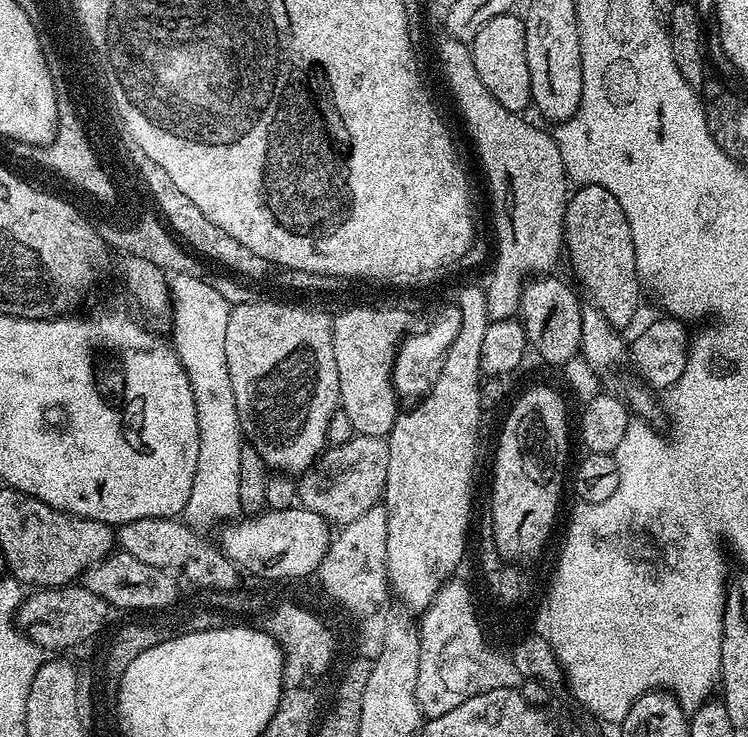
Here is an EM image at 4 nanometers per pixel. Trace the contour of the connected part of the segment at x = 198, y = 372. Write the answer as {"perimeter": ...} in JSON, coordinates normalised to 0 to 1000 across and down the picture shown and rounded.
{"perimeter":[[[234,366],[223,373],[231,440],[227,465],[254,513],[267,585],[265,638],[259,638],[259,659],[243,700],[255,715],[273,719],[293,706],[310,708],[322,699],[318,627],[328,598],[318,573],[318,551],[313,551],[307,502],[302,497],[302,437],[307,437],[311,414],[305,412],[303,404],[286,387],[257,369]]]}

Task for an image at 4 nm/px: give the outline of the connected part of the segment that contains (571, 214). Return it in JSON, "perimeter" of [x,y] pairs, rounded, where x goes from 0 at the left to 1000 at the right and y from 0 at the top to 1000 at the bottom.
{"perimeter":[[[785,248],[771,254],[761,265],[759,278],[754,286],[754,335],[757,353],[765,357],[765,369],[770,373],[769,384],[775,384],[781,389],[779,400],[786,400],[791,406],[787,407],[790,417],[799,419],[818,445],[834,448],[856,418],[858,381],[850,366],[850,341],[848,323],[842,318],[842,301],[832,280],[826,280],[826,269],[821,269],[816,258]]]}

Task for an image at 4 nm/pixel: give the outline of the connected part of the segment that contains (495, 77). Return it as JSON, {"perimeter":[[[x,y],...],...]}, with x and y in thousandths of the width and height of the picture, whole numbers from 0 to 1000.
{"perimeter":[[[690,19],[655,24],[655,30],[635,39],[628,64],[634,95],[639,95],[639,106],[644,106],[650,122],[655,122],[655,128],[660,128],[660,133],[666,133],[676,149],[705,153],[711,140],[711,123],[709,90],[703,90],[703,41],[699,26],[694,20],[690,23]]]}

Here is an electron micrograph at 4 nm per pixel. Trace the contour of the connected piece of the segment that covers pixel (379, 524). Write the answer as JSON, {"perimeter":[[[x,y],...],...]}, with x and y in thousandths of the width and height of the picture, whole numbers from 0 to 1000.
{"perimeter":[[[512,682],[500,685],[489,697],[479,697],[445,726],[425,772],[428,792],[444,814],[451,814],[465,830],[477,830],[481,839],[507,832],[521,814],[519,769],[516,768],[516,714],[519,693]]]}

